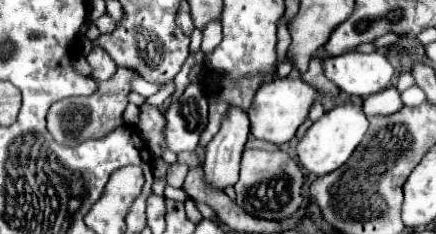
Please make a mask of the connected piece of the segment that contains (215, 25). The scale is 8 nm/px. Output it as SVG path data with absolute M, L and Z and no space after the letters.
M213 19L207 23L207 27L203 29L203 43L201 49L207 55L209 51L213 51L213 47L217 47L217 43L221 43L221 19Z

